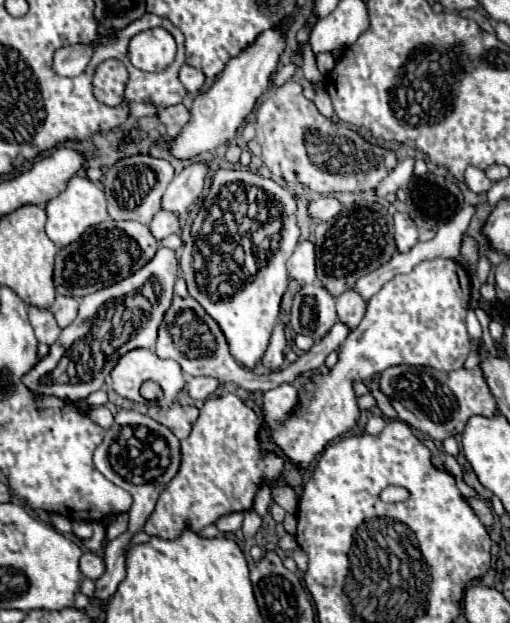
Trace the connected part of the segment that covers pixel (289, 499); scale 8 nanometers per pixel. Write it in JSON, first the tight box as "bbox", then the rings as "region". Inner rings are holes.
{"bbox":[272,485,296,513],"region":[[[282,485],[282,487],[274,487],[272,489],[272,499],[286,511],[286,513],[294,513],[296,511],[296,493],[292,487]]]}

